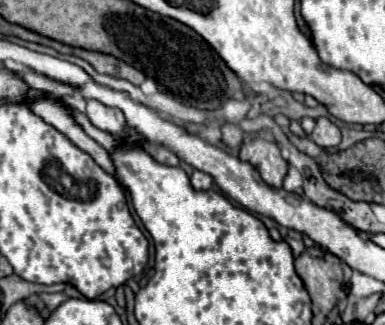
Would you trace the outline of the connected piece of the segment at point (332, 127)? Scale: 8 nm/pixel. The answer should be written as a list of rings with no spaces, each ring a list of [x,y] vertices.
[[[318,118],[316,120],[316,128],[314,132],[310,134],[310,138],[322,146],[322,148],[328,148],[328,146],[338,146],[340,144],[340,130],[336,124],[332,124],[328,118]]]

